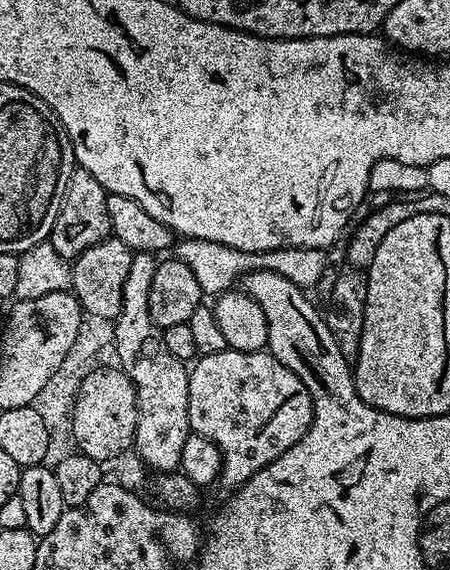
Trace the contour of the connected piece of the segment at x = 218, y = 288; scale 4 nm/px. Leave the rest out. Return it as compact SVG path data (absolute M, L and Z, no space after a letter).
M186 238L177 241L174 246L175 257L183 260L186 268L194 272L198 280L198 288L202 288L205 296L219 296L225 290L231 290L237 285L238 280L245 274L255 270L269 270L278 272L278 276L286 276L295 286L309 288L324 274L324 250L307 250L299 246L290 248L285 246L283 250L267 250L266 252L242 252L238 248L230 248L226 244L218 244L210 240L198 240Z

